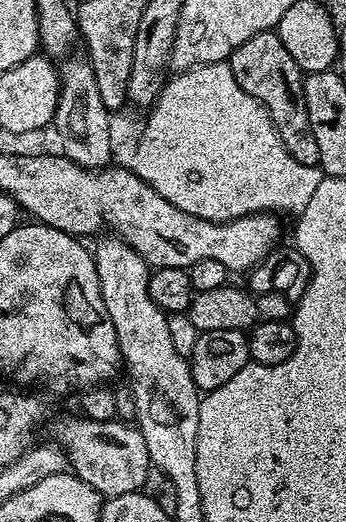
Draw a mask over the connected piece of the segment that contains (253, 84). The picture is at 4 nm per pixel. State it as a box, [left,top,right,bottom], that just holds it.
[228,32,320,165]

